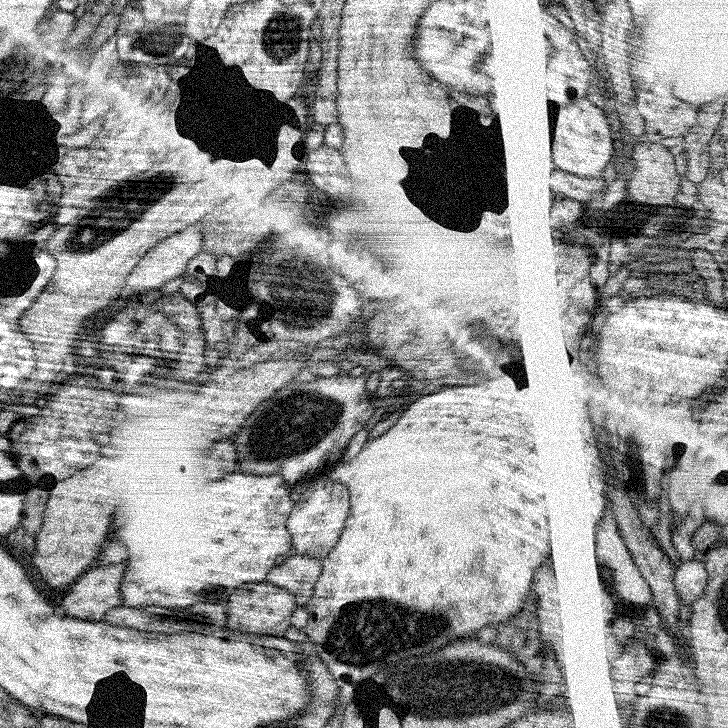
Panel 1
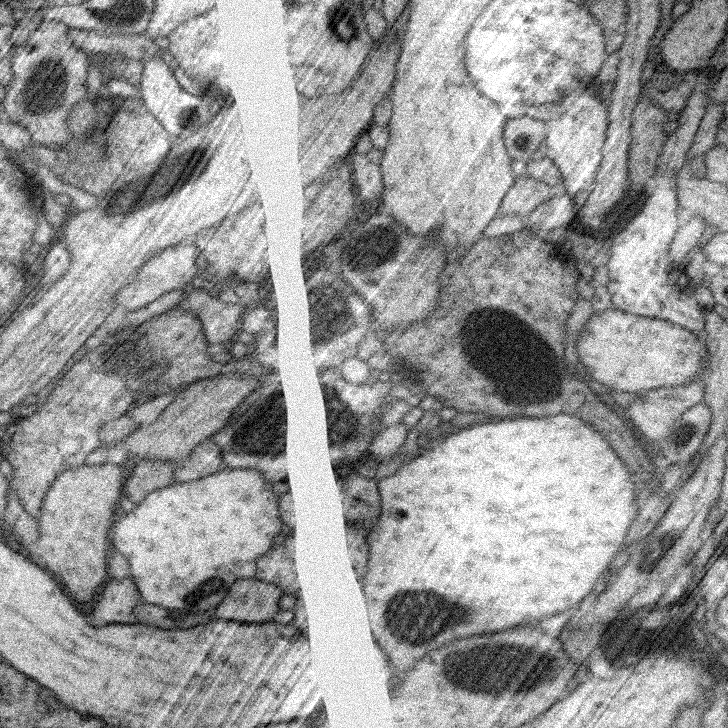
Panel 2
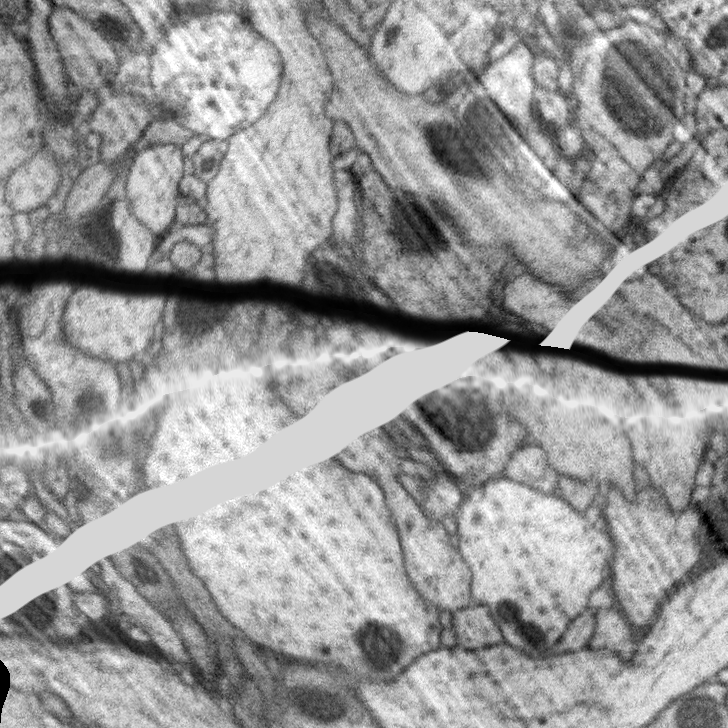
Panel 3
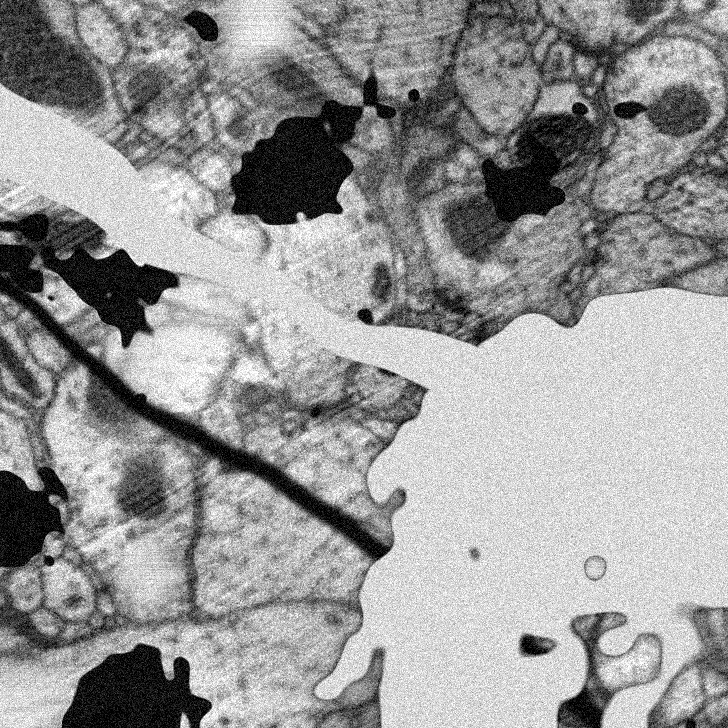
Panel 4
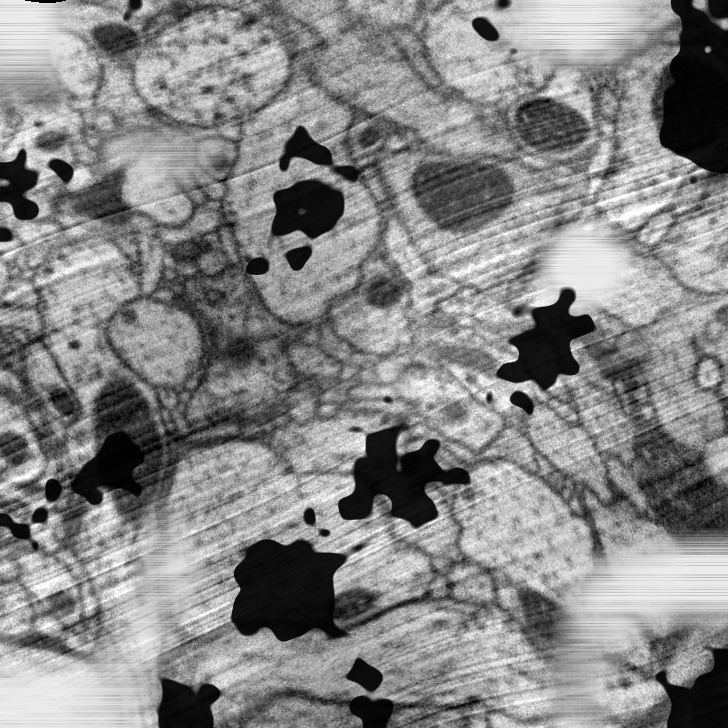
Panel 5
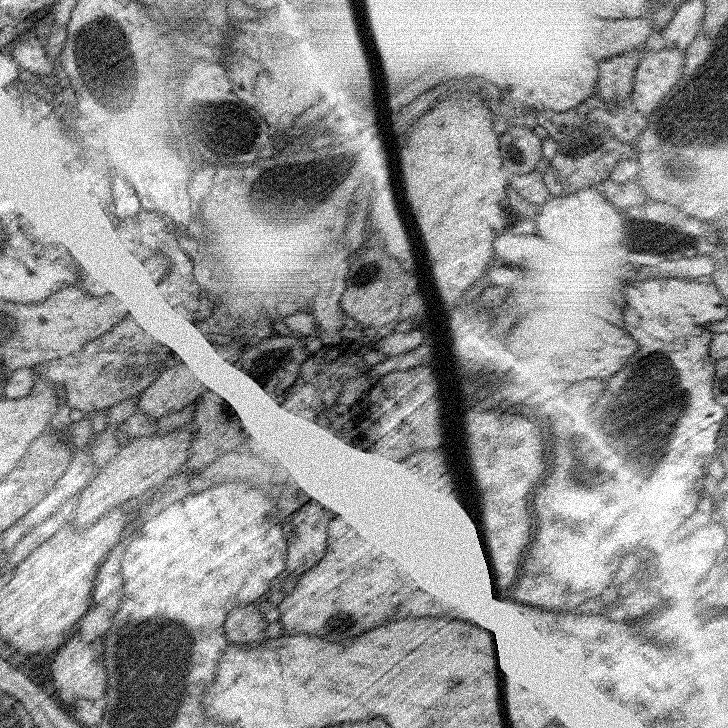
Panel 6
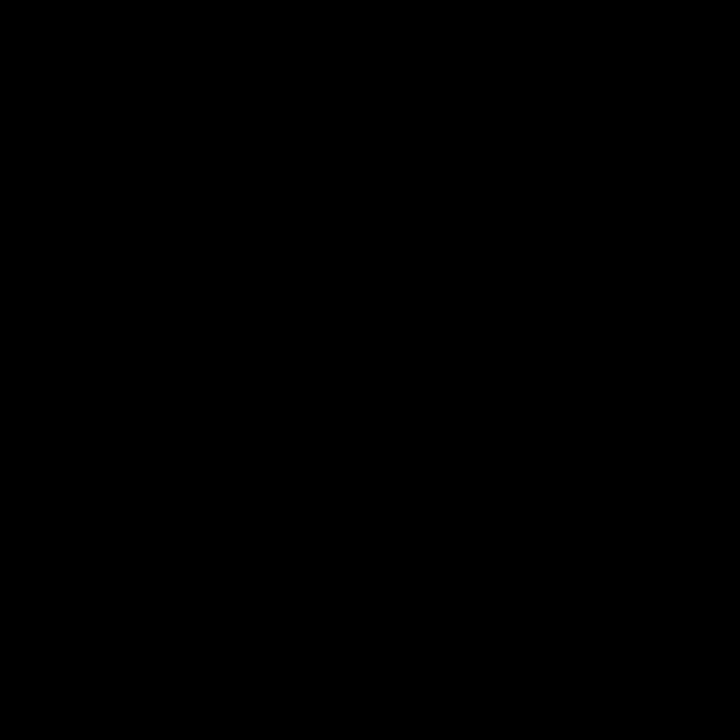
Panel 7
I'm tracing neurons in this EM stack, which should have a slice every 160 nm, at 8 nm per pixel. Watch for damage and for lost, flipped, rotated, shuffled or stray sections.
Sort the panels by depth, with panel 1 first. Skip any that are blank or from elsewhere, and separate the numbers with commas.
1, 2, 3, 5, 6, 4

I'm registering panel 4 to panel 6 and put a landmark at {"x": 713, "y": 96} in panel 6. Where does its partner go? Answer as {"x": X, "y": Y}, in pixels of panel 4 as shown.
{"x": 36, "y": 48}

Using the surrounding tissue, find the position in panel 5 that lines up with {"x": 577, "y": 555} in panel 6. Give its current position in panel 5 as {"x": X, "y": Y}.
{"x": 133, "y": 596}

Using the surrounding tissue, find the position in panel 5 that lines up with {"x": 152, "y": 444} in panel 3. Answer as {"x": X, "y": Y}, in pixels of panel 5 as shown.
{"x": 161, "y": 478}

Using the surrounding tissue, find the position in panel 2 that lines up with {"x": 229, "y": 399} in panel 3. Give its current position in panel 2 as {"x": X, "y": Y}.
{"x": 504, "y": 438}

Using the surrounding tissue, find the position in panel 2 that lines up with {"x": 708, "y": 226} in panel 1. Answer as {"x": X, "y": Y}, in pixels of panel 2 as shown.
{"x": 691, "y": 234}

